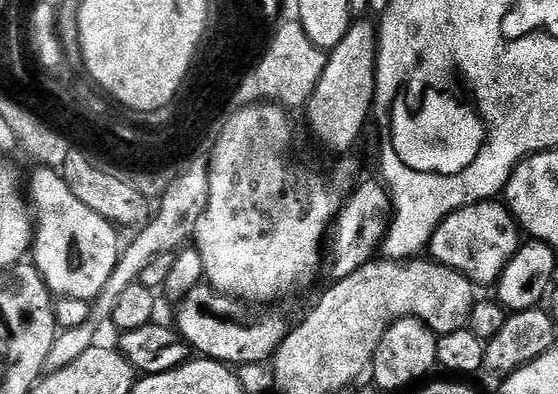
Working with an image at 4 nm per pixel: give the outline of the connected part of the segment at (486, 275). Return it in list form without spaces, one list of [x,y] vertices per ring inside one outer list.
[[[497,200],[477,201],[474,205],[465,205],[462,209],[457,209],[455,213],[449,213],[446,218],[436,227],[428,246],[428,253],[433,260],[440,265],[446,265],[449,269],[455,269],[457,273],[462,273],[475,286],[493,286],[497,282],[498,276],[504,271],[504,267],[516,255],[520,248],[520,226],[514,220],[505,204]]]

